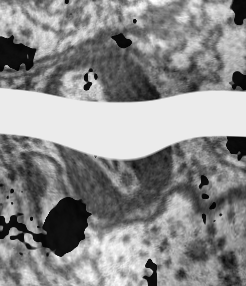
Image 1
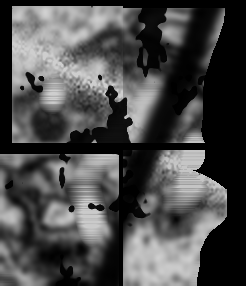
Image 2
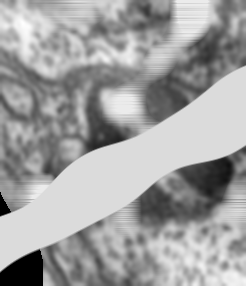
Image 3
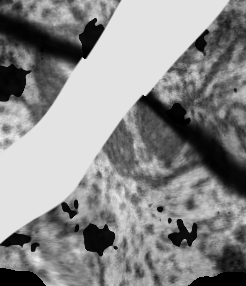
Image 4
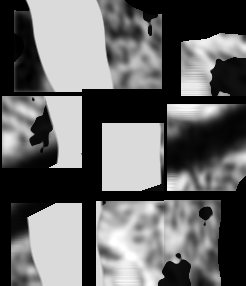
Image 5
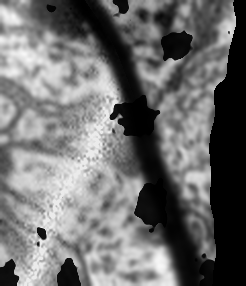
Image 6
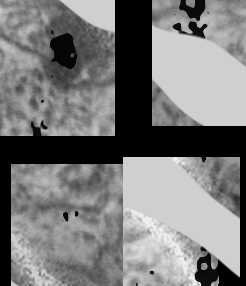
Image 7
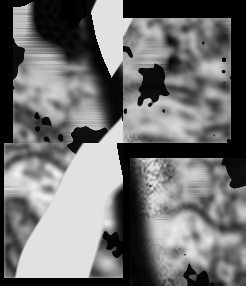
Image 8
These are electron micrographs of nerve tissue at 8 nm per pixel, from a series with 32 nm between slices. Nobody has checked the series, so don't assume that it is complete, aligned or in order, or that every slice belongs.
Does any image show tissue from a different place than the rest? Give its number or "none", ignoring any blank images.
2

